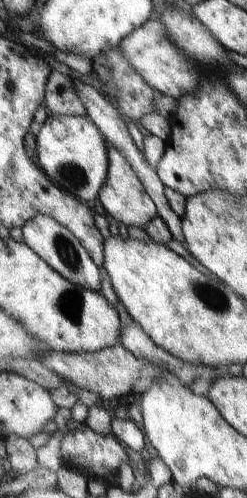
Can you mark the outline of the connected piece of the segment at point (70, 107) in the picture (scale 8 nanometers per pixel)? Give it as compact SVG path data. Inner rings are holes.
M52 70L45 86L44 105L50 114L87 117L85 105L81 103L73 81L65 75Z

